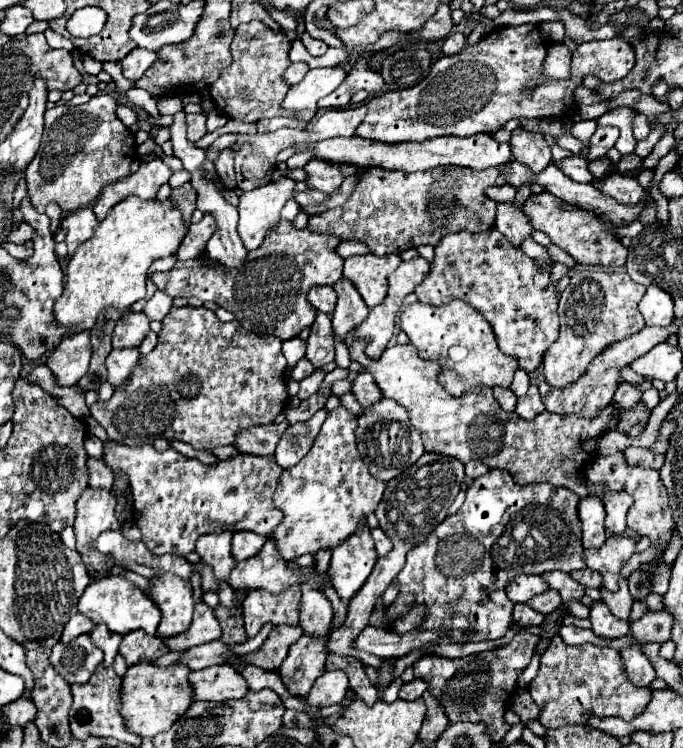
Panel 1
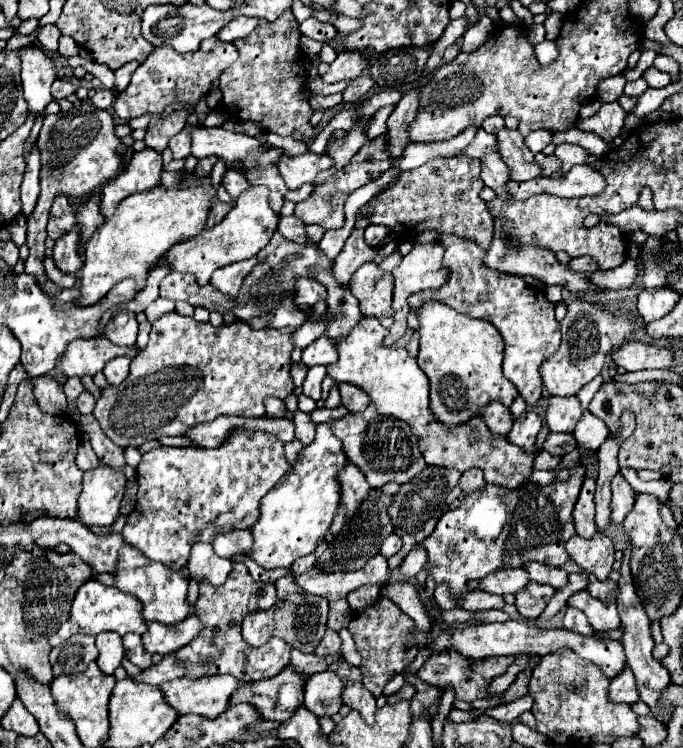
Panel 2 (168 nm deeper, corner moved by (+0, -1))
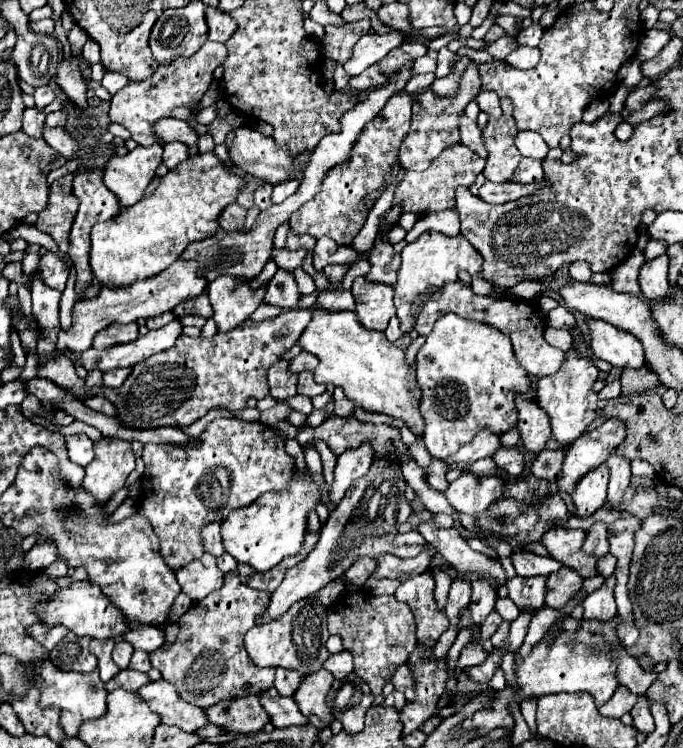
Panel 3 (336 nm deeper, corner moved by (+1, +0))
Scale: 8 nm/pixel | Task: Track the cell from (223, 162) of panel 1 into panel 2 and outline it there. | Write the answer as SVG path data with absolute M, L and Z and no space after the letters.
M232 168L226 170L222 184L224 184L224 188L228 190L228 194L232 196L232 200L236 200L236 198L250 186L248 180L246 180L246 176L240 176L238 172L232 172Z

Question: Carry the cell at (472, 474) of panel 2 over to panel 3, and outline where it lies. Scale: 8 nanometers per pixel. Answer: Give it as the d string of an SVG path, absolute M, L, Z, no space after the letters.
M469 471L449 485L445 497L457 511L477 515L503 493L503 485L505 481L499 477L481 477Z

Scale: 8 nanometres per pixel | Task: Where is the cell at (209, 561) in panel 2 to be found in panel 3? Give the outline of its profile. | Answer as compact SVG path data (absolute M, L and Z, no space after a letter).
M205 553L201 559L181 567L177 571L177 581L185 595L189 595L193 601L199 601L223 585L223 575L225 573L217 567L217 557Z

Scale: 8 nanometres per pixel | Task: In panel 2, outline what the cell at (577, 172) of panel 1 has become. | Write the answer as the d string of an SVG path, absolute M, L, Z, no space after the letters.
M542 152L536 154L536 162L540 164L542 176L552 176L560 168L560 160L556 156L544 156Z

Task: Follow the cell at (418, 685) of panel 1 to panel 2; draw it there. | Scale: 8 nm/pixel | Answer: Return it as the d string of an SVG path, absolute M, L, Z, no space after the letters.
M404 684L396 694L388 696L388 704L394 704L398 700L410 700L416 694L416 688L412 688L412 684Z

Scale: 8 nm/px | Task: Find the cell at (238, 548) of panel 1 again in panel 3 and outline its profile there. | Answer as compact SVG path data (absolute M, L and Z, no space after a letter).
M209 523L203 529L203 543L205 543L205 551L209 551L215 557L221 557L225 553L223 539L221 539L221 525L219 523Z

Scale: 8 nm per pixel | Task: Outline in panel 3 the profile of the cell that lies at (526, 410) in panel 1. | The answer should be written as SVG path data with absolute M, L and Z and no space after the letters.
M499 447L493 455L497 467L505 469L511 477L517 477L525 467L525 455L519 447Z

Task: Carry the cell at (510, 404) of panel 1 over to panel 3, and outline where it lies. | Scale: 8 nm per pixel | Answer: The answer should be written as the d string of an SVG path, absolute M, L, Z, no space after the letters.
M489 429L479 431L473 441L469 445L465 445L463 449L459 449L455 455L445 459L445 465L451 469L451 463L459 463L459 461L467 461L467 463L475 463L477 459L483 457L491 457L501 445L501 439L497 433L491 433Z

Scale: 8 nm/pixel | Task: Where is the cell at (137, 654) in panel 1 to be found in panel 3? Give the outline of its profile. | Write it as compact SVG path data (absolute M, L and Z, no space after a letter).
M135 651L133 657L131 657L131 663L129 663L129 669L135 669L135 671L143 671L143 673L147 673L147 671L151 669L149 655L143 653L143 651Z

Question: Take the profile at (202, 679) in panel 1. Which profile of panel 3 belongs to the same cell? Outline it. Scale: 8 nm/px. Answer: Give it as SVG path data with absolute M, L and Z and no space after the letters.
M165 679L141 687L139 697L145 699L147 705L161 715L161 721L165 725L177 725L183 731L197 731L199 727L209 723L205 709L181 699L177 689Z

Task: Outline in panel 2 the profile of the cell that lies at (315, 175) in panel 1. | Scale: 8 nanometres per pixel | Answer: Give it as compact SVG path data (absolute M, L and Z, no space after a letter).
M304 152L300 156L280 156L278 160L278 172L284 178L286 186L290 190L300 188L302 184L314 184L314 178L318 172L328 170L332 166L332 158L322 154L314 154L314 152Z

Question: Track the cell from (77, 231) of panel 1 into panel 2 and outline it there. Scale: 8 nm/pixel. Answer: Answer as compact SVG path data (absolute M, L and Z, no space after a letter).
M74 226L74 230L62 238L56 240L54 246L54 264L60 272L64 274L76 274L82 268L82 260L78 254L78 226Z

